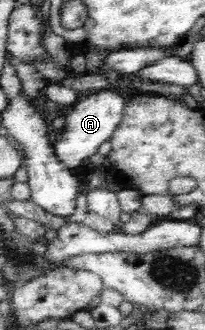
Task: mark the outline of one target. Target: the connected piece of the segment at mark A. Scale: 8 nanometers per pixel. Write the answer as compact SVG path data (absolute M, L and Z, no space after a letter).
M110 87L98 92L88 92L82 99L77 99L64 114L66 118L64 127L56 130L53 138L58 159L71 169L84 164L88 158L97 153L104 141L110 139L113 131L121 123L126 105L126 97L122 92Z

